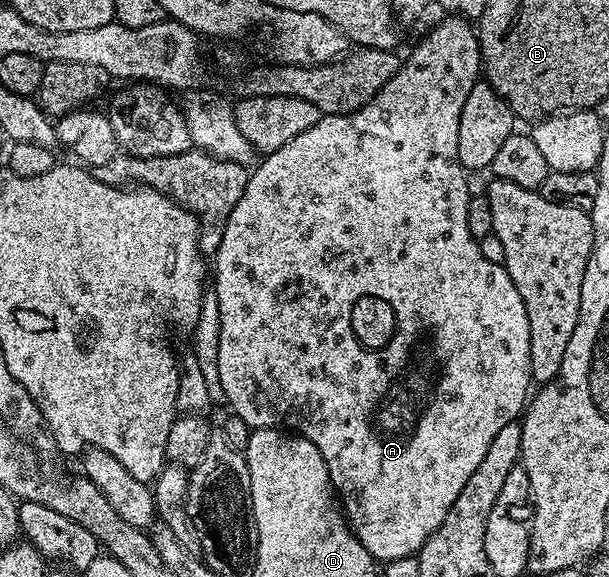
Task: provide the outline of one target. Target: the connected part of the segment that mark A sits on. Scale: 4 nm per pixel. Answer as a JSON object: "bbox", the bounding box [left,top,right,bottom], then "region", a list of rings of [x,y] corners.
{"bbox":[211,17,533,561],"region":[[[445,17],[445,20],[409,56],[407,54],[404,56],[401,68],[395,73],[395,77],[391,77],[391,81],[387,81],[387,85],[383,85],[383,89],[379,89],[379,93],[375,93],[375,97],[370,103],[363,105],[358,111],[352,111],[346,115],[322,115],[319,121],[315,121],[315,125],[311,125],[311,129],[307,129],[307,133],[299,133],[299,137],[287,141],[287,145],[264,156],[260,160],[262,163],[258,162],[252,168],[247,181],[247,189],[243,189],[243,197],[239,197],[235,209],[231,209],[231,217],[227,217],[227,225],[223,229],[223,241],[219,241],[219,249],[211,263],[211,287],[217,292],[219,313],[221,314],[219,380],[223,385],[224,393],[226,393],[228,410],[232,414],[238,415],[243,421],[247,421],[247,425],[251,429],[259,427],[288,429],[290,432],[302,435],[307,441],[311,441],[315,445],[315,449],[319,449],[319,453],[323,453],[323,461],[327,461],[327,469],[333,482],[334,492],[339,496],[340,506],[343,508],[343,514],[349,526],[353,528],[353,534],[361,542],[363,549],[367,549],[367,553],[377,561],[402,559],[408,555],[416,556],[420,552],[422,545],[435,533],[435,529],[439,529],[439,525],[443,525],[451,505],[455,505],[459,493],[463,493],[463,485],[467,485],[467,481],[471,481],[471,473],[475,473],[475,469],[479,469],[479,464],[483,462],[483,457],[487,457],[487,449],[491,449],[491,441],[495,441],[499,429],[503,429],[503,425],[522,418],[527,400],[531,395],[531,390],[529,391],[529,387],[531,388],[533,383],[531,329],[527,325],[527,309],[523,305],[523,297],[519,297],[519,289],[515,289],[504,266],[487,261],[487,257],[483,257],[480,242],[471,237],[465,224],[468,189],[465,180],[466,170],[459,161],[459,117],[463,113],[463,101],[467,101],[467,93],[471,93],[471,89],[479,82],[482,71],[481,45],[474,24],[470,20],[460,17]]]}

